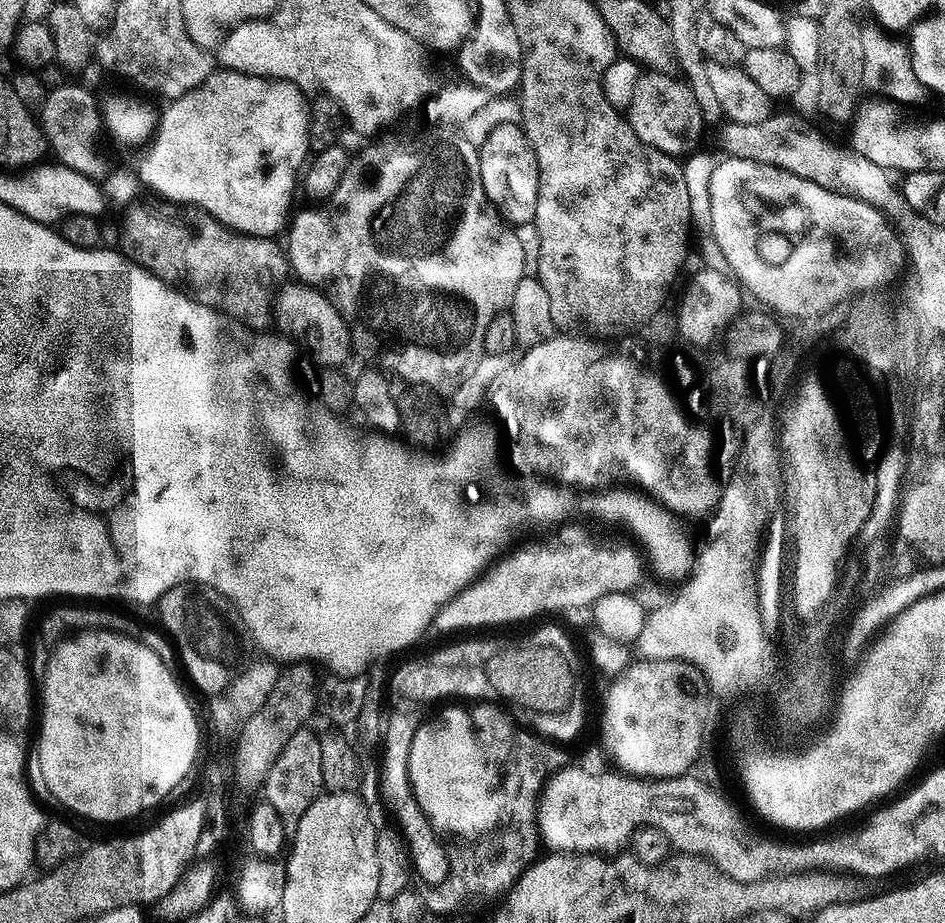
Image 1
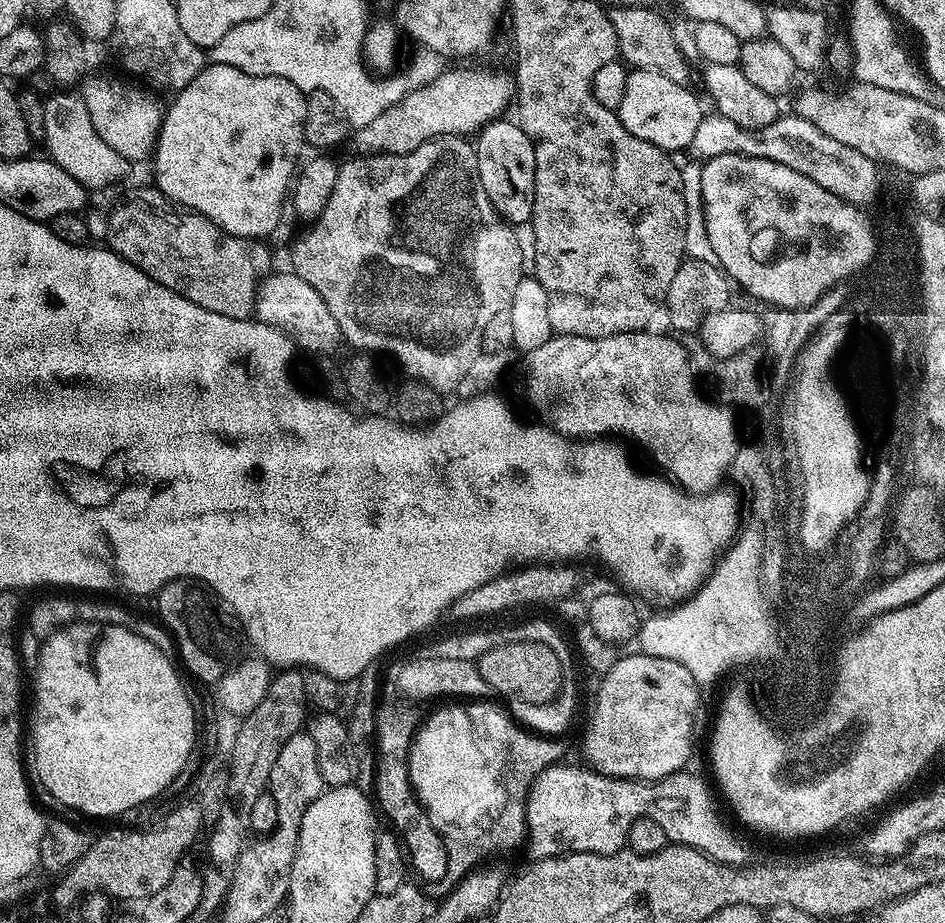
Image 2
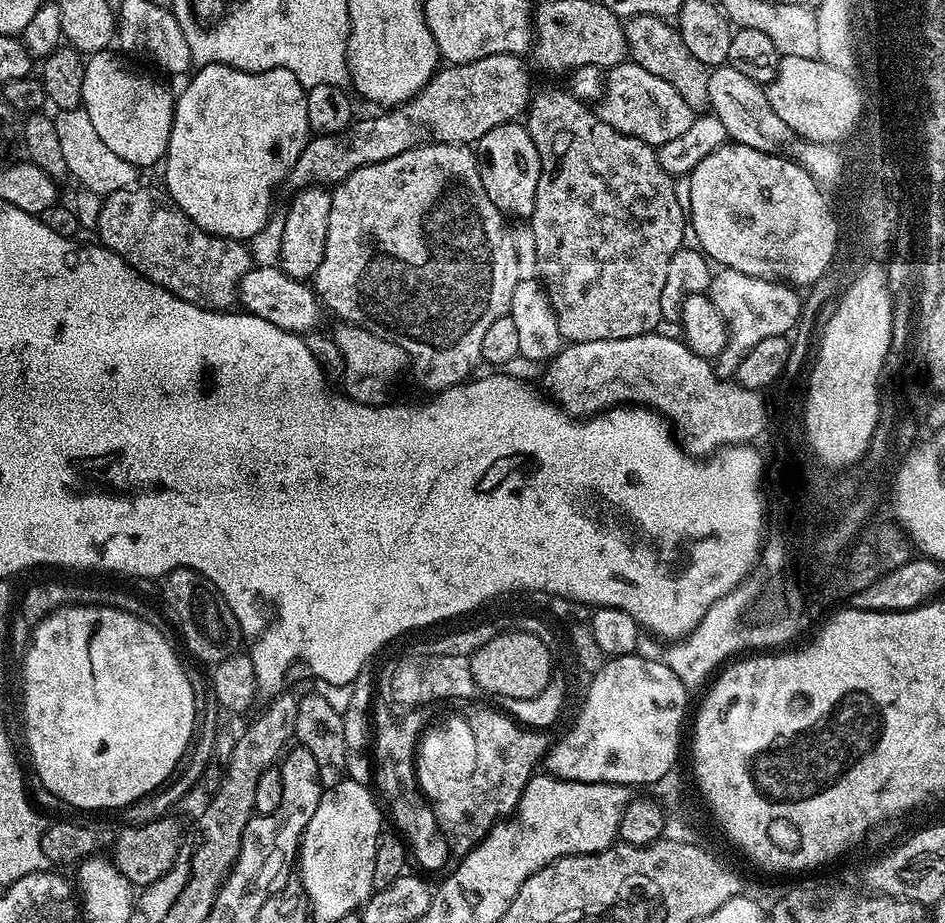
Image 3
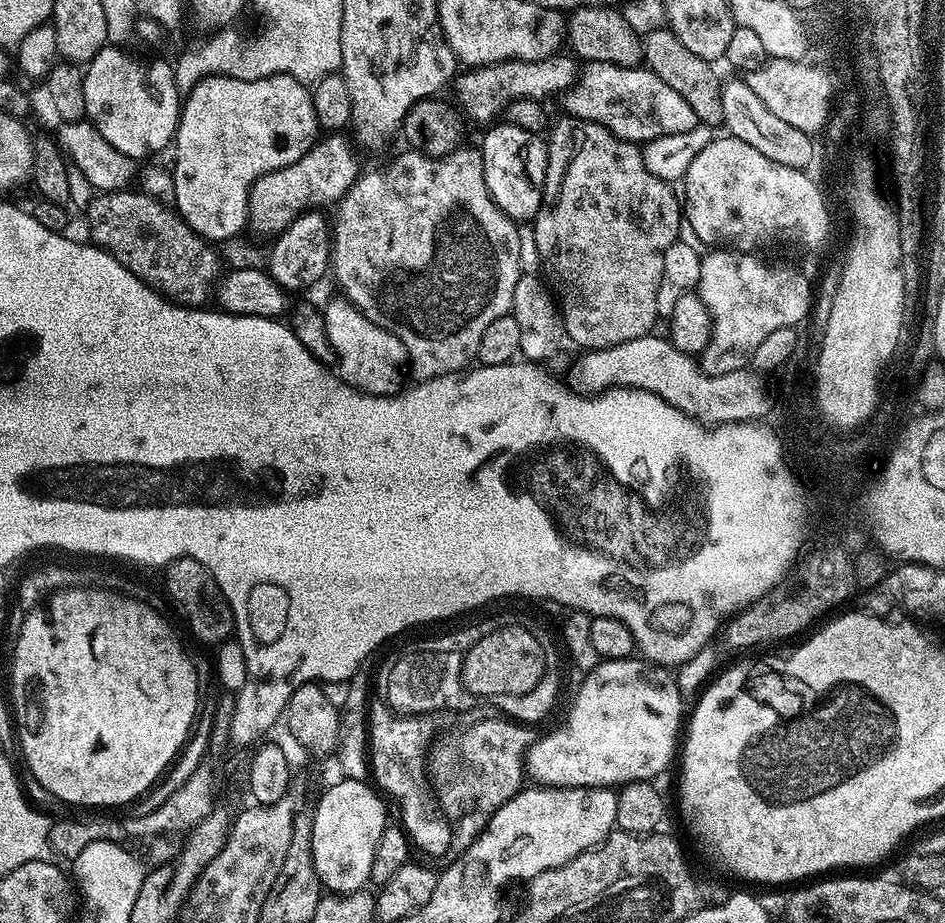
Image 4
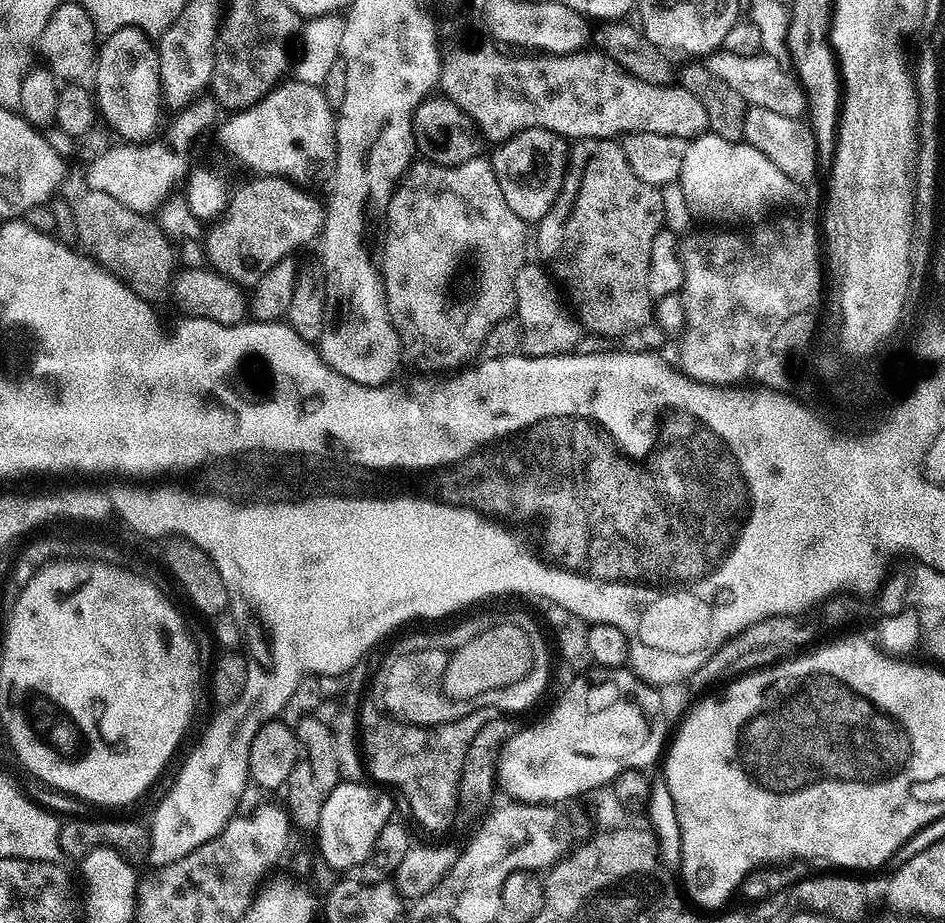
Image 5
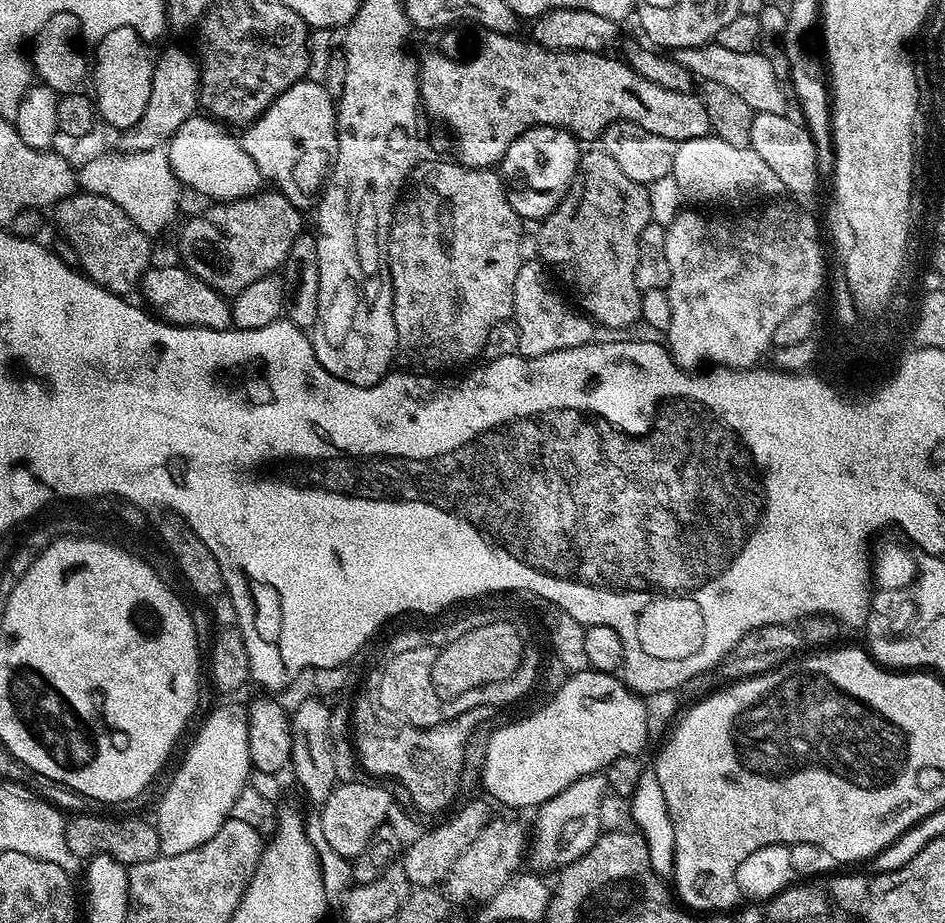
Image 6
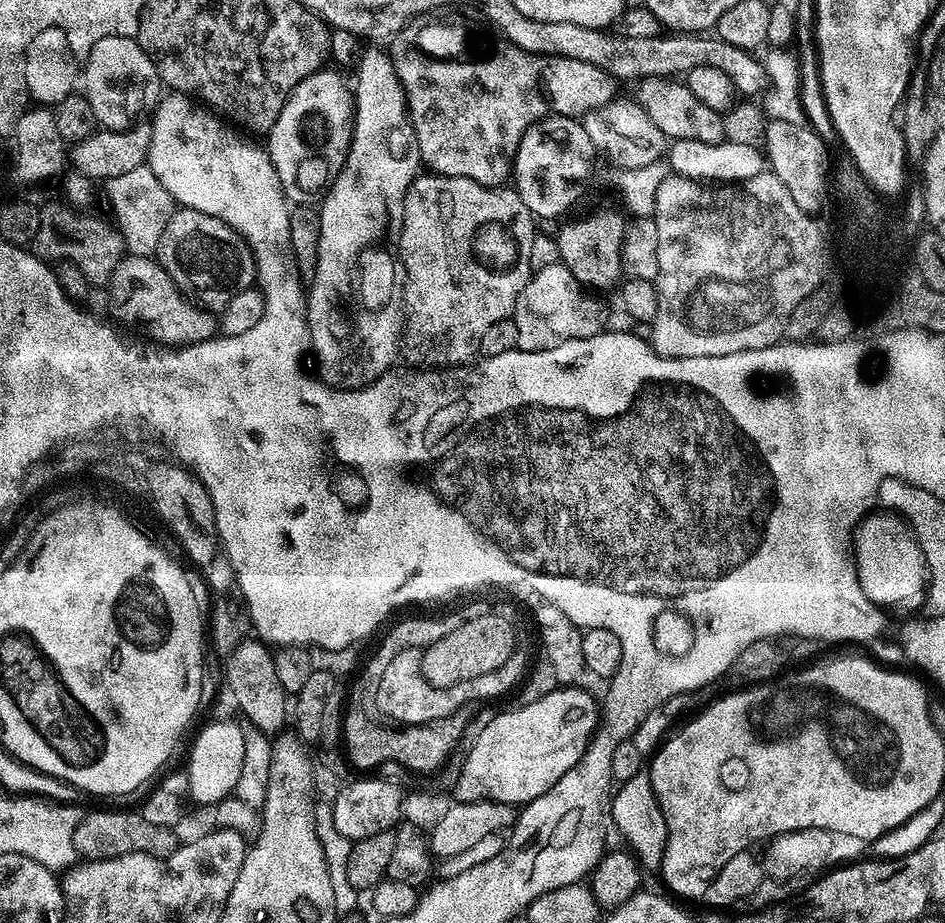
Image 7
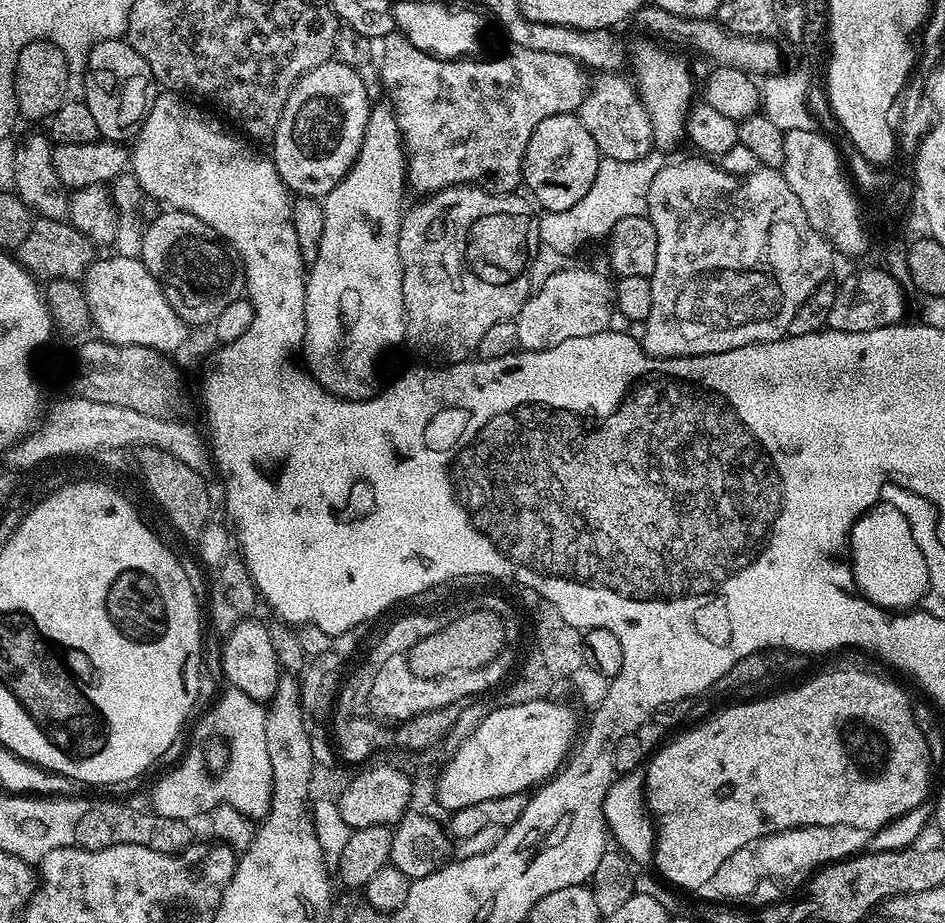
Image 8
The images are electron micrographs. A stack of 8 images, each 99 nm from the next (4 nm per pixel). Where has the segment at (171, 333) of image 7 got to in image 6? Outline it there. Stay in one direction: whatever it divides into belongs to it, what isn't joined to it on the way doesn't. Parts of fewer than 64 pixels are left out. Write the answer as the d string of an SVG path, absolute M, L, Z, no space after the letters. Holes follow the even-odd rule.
M153 266L142 281L143 303L159 319L168 324L177 324L183 328L209 328L210 330L229 331L232 328L232 305L229 297L223 296L206 282L202 282L194 273L183 266L159 268Z

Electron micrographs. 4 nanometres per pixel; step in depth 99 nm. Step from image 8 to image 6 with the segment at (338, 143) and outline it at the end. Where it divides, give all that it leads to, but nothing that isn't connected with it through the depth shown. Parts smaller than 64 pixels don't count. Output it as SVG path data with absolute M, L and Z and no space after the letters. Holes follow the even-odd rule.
M307 78L290 86L278 99L272 103L263 116L259 116L253 124L243 129L242 143L246 154L254 158L261 177L268 180L273 189L279 190L294 206L308 210L317 203L318 197L328 183L328 173L336 160L338 138L336 137L336 104L330 93L324 89L323 83Z

